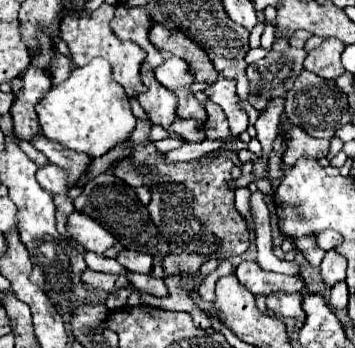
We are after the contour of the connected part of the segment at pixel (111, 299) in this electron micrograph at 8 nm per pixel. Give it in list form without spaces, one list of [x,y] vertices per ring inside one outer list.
[[[131,283],[127,288],[121,288],[119,292],[115,294],[110,294],[106,301],[106,306],[109,311],[116,310],[126,305],[127,298],[130,296],[131,292],[135,289],[134,285]]]

